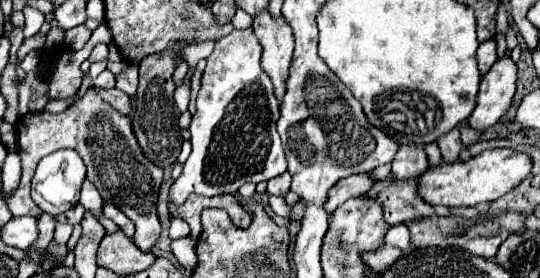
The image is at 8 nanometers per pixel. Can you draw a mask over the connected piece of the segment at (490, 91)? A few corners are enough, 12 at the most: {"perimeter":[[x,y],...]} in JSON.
{"perimeter":[[504,55],[482,77],[468,117],[484,131],[516,93],[516,63]]}

